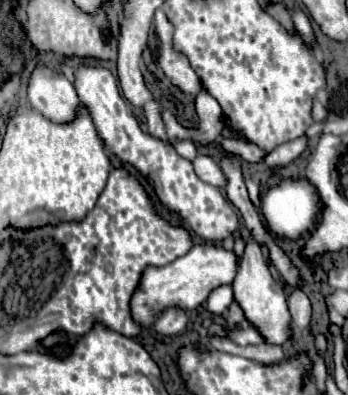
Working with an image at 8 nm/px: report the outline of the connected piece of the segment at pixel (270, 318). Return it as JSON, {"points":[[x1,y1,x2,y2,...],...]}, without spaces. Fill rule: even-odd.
{"points":[[250,234,246,240,246,250,240,262,240,270,236,274,236,280,232,284,234,290,234,300,242,306,246,318,260,330,260,334,270,342,270,344,278,344,284,346,294,330,292,330,292,318,288,312,288,304,286,304,286,296,282,286,272,278,268,264,264,262,260,244,254,240,254,236]]}

